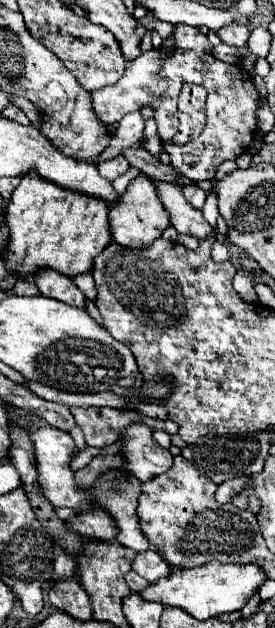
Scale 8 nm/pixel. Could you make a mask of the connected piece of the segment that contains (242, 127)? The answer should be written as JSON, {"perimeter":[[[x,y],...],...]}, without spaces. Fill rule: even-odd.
{"perimeter":[[[175,24],[175,30],[170,38],[173,39],[171,56],[161,58],[161,48],[141,54],[127,66],[123,78],[115,86],[107,86],[91,94],[93,110],[107,126],[111,126],[131,110],[139,110],[145,106],[153,108],[157,132],[163,142],[163,150],[171,160],[171,166],[191,182],[215,180],[221,162],[235,160],[249,148],[257,130],[255,112],[259,106],[259,94],[247,70],[217,60],[211,54],[211,44],[207,36],[201,34],[197,28],[187,24]],[[186,82],[195,82],[207,90],[207,124],[201,136],[183,146],[175,146],[171,140],[179,126],[177,119],[179,92],[181,84]]]}

